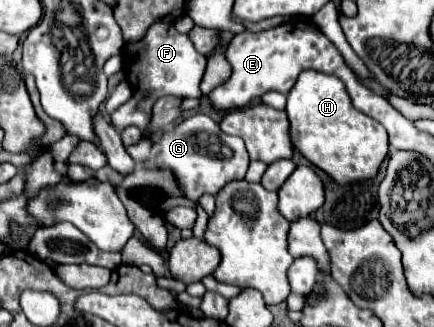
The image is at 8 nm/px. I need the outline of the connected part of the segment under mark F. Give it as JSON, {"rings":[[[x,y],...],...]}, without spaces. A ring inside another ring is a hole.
{"rings":[[[162,21],[152,23],[152,27],[148,27],[146,35],[140,41],[128,41],[124,45],[122,59],[124,59],[122,71],[132,87],[132,97],[110,115],[112,125],[118,131],[122,131],[128,125],[136,125],[138,129],[144,129],[150,121],[154,103],[164,95],[174,95],[180,99],[192,99],[202,95],[198,85],[204,75],[206,57],[194,49],[188,35],[178,33],[176,27],[170,23],[162,23]]]}

